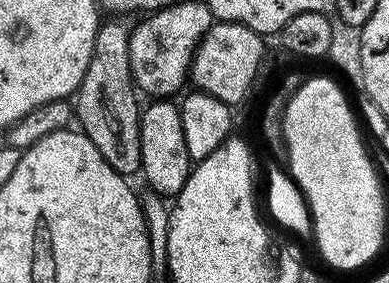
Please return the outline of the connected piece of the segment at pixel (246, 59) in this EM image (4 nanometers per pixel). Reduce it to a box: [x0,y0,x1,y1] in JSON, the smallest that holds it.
[190,21,265,107]

